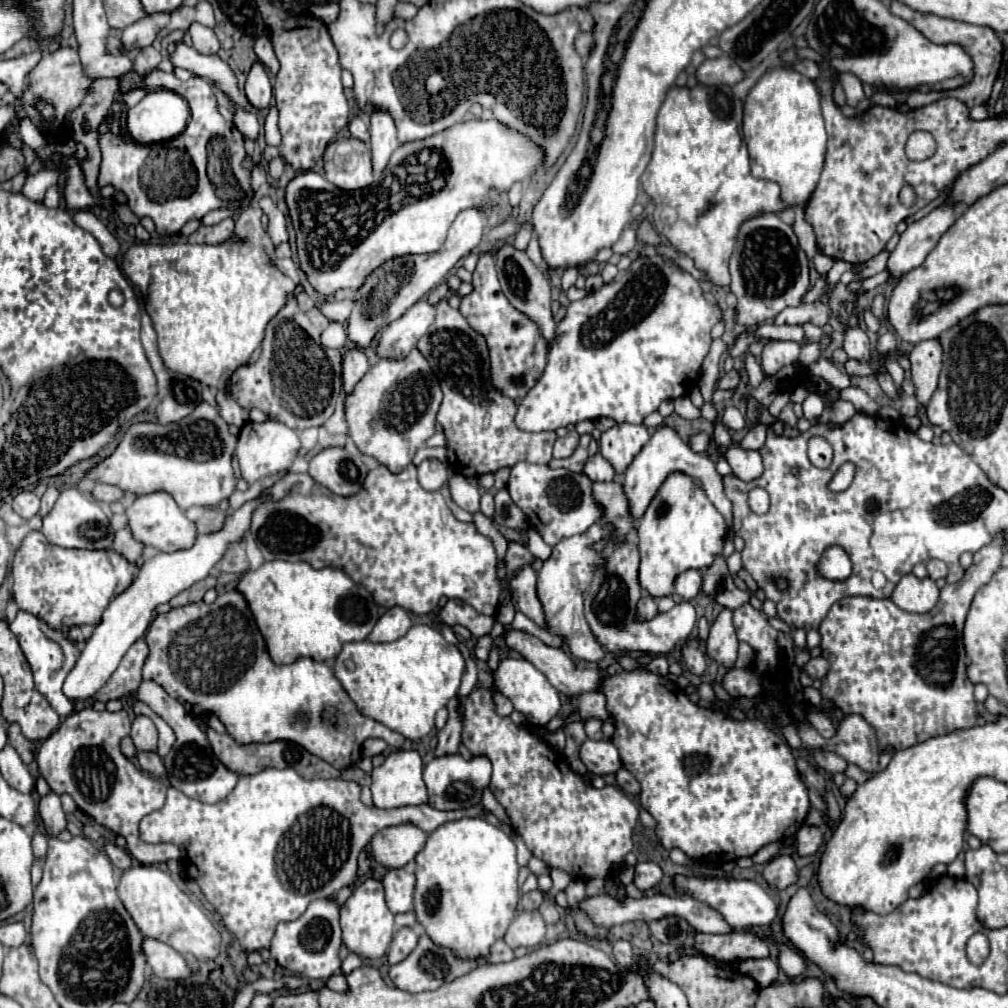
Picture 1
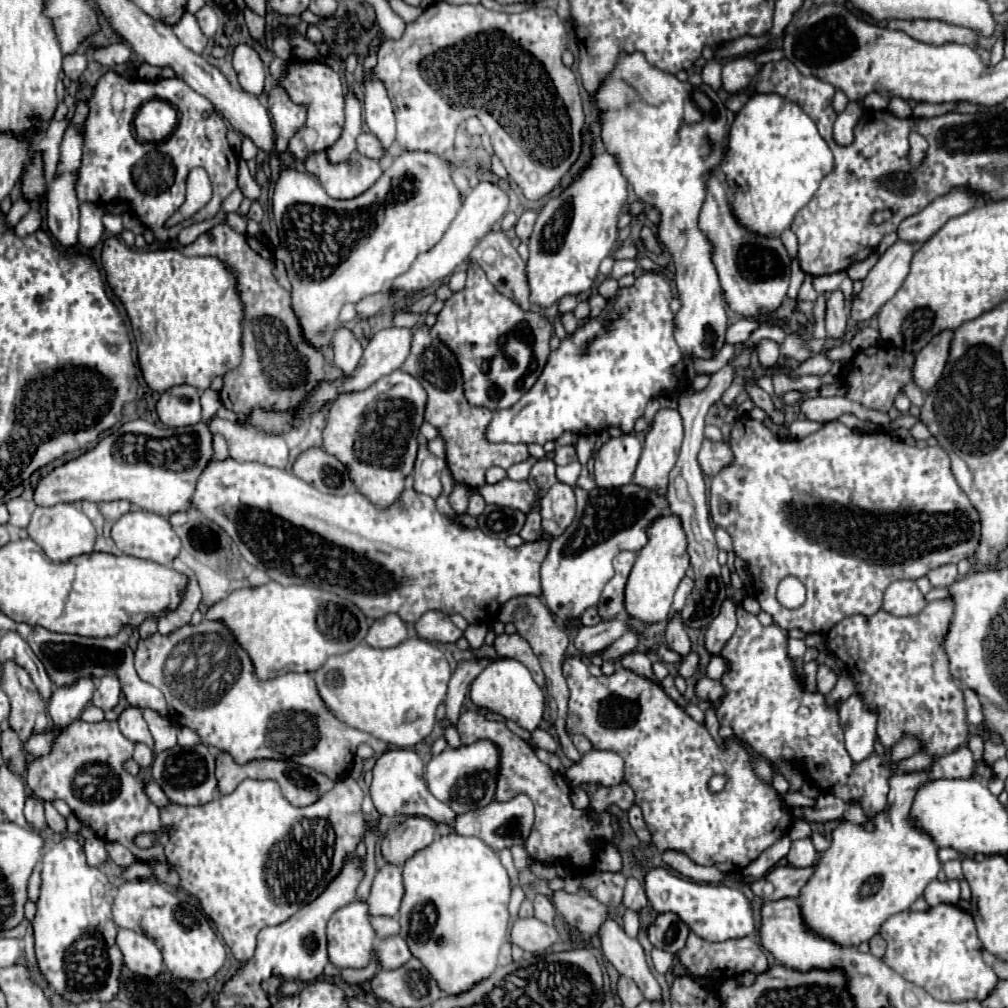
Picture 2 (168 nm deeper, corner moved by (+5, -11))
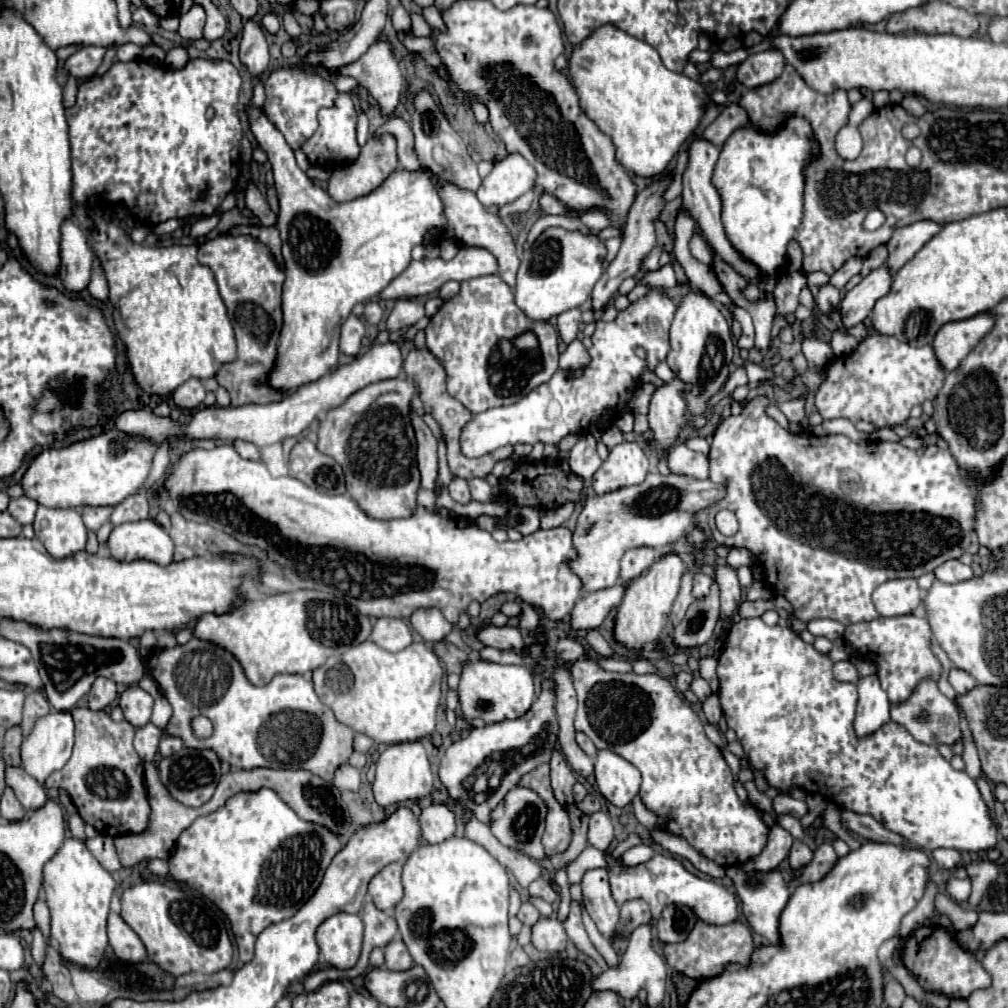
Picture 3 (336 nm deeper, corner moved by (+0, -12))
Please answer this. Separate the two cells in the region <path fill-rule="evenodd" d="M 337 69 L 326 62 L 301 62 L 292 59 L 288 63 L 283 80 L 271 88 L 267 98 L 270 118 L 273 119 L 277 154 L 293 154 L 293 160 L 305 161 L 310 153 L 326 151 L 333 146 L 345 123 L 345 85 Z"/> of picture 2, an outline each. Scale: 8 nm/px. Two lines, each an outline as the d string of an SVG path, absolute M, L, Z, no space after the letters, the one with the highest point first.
M292 59L288 63L286 75L278 81L291 100L297 104L308 106L305 124L292 136L286 154L293 154L293 160L305 161L310 153L326 151L333 146L339 137L345 123L344 93L345 85L339 78L337 69L331 68L326 62L301 62Z
M275 84L267 98L270 118L273 119L277 154L285 156L292 136L305 124L308 106L291 100L286 90Z

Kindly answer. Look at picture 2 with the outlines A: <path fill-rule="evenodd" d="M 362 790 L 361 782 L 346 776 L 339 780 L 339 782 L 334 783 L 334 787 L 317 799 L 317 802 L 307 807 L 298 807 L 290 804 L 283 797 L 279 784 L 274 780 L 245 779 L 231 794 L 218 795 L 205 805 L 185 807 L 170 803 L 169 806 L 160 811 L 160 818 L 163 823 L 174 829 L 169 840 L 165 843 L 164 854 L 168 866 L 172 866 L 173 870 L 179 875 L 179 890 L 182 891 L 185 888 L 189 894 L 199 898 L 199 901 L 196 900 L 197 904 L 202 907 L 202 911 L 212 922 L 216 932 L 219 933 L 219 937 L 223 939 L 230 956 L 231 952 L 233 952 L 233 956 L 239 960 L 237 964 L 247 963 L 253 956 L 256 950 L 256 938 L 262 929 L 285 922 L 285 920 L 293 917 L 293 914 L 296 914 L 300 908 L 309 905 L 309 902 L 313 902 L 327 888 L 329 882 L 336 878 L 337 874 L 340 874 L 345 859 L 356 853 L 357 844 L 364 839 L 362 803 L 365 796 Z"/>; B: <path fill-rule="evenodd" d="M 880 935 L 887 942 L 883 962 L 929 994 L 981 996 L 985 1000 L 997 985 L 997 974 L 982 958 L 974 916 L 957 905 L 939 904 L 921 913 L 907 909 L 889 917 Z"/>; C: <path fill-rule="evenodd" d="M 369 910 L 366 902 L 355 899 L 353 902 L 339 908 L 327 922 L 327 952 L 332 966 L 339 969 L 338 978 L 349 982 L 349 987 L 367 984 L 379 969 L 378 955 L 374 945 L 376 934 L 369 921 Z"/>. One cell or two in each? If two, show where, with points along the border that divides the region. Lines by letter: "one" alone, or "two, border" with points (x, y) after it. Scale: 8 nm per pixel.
A: one
B: one
C: two, border (374, 953), (368, 963), (362, 967), (345, 967), (339, 970)

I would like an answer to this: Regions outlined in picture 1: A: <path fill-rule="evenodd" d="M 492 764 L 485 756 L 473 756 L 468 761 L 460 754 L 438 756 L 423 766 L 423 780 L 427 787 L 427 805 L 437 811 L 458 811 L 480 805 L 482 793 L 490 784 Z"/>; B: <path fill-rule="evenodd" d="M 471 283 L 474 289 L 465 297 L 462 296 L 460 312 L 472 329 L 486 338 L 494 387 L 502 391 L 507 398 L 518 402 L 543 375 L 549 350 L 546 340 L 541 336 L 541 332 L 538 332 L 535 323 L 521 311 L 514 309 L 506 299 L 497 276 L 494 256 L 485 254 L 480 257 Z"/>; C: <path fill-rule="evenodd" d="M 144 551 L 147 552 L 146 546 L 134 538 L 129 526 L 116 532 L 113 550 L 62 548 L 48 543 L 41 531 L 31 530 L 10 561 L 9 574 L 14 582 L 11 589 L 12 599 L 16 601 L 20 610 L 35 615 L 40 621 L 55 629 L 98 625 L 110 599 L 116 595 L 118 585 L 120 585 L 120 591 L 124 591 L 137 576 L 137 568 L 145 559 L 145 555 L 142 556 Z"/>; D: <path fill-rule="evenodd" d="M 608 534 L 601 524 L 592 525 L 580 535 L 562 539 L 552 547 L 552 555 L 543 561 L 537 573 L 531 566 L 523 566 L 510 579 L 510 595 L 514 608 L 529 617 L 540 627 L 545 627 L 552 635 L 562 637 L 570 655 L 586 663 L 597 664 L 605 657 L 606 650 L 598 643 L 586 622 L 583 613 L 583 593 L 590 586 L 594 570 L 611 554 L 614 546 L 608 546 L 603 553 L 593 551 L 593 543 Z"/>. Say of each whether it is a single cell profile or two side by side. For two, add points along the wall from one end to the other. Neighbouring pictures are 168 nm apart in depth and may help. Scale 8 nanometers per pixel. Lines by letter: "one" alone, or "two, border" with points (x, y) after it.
A: one
B: one
C: two, border (112, 550), (115, 550), (137, 566)
D: two, border (537, 573), (535, 584), (536, 596), (542, 608), (545, 626)

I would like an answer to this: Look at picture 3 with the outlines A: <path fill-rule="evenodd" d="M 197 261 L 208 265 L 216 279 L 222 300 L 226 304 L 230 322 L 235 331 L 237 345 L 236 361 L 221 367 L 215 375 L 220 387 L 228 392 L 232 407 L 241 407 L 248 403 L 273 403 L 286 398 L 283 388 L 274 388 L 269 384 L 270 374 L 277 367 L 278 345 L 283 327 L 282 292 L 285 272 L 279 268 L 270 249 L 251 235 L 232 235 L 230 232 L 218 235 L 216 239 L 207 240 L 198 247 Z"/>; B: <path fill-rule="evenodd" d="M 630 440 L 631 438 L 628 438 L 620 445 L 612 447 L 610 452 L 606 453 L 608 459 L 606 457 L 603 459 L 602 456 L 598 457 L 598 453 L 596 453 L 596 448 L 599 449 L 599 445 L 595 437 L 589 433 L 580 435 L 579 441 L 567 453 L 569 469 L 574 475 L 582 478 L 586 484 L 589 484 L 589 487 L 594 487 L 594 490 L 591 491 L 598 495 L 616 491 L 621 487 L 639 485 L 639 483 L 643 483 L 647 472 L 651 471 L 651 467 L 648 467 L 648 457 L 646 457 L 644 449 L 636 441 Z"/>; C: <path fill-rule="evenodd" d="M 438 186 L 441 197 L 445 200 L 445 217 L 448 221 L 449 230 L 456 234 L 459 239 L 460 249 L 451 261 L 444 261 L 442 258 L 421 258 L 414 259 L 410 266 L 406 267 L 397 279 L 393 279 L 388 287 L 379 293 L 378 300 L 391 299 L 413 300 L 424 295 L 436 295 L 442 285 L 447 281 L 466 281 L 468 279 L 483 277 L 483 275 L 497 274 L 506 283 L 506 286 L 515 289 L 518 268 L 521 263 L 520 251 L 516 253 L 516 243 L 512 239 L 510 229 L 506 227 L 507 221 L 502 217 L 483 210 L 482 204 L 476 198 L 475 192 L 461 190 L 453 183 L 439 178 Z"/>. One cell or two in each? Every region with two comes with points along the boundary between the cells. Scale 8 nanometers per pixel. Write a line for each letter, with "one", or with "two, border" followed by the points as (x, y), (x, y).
A: one
B: two, border (603, 459), (593, 473), (589, 484)
C: two, border (460, 245), (485, 248), (494, 258), (497, 265), (496, 273)

